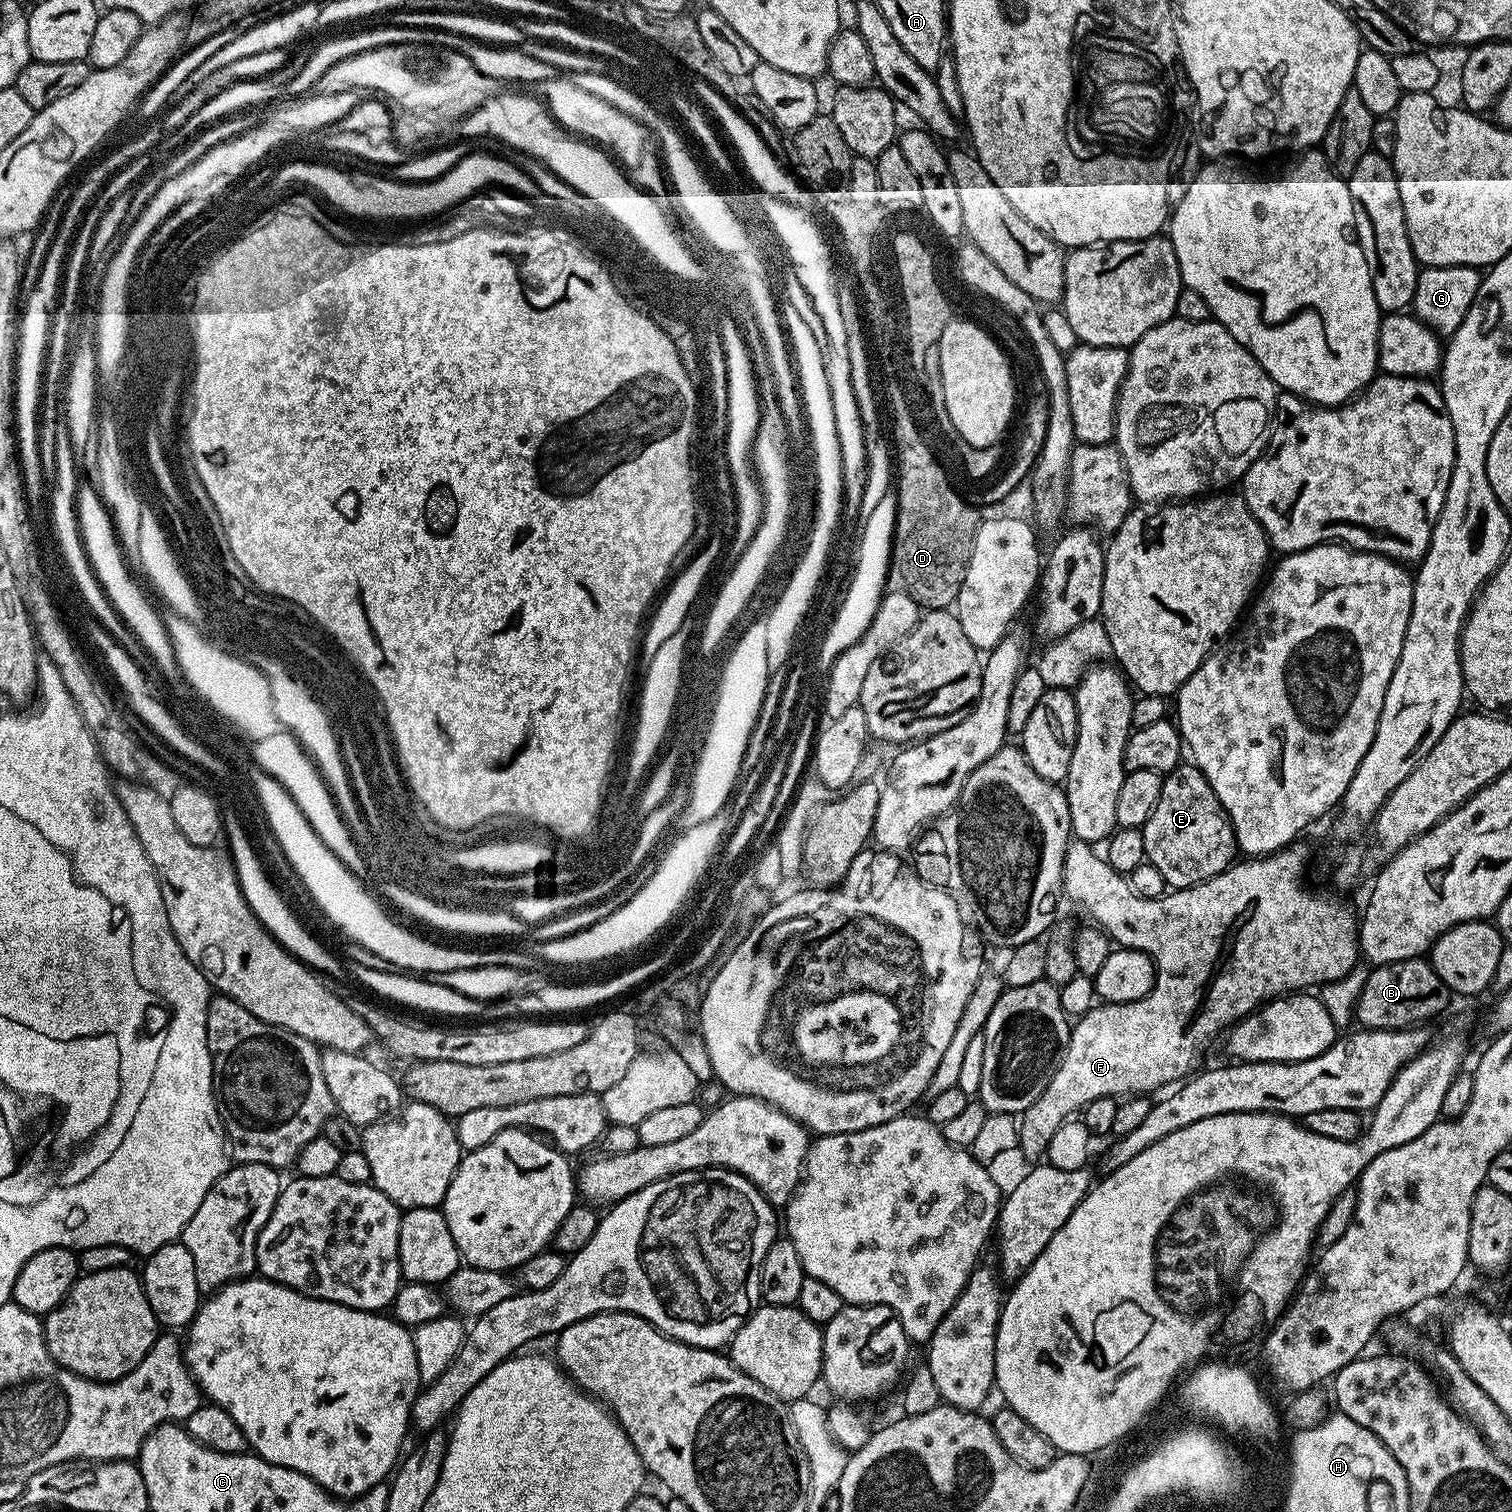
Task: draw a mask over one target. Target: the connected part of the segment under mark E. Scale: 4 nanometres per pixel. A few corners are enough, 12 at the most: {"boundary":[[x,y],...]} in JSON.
{"boundary":[[1181,762],[1142,831],[1172,890],[1238,856],[1228,811]]}

